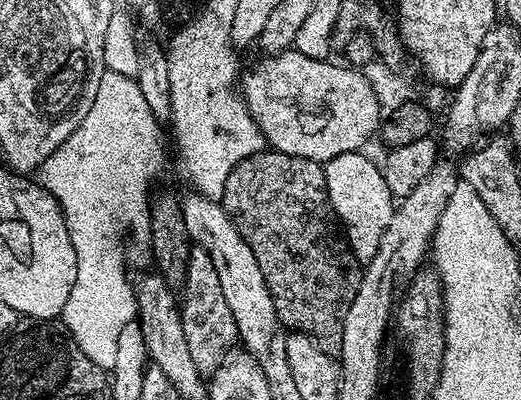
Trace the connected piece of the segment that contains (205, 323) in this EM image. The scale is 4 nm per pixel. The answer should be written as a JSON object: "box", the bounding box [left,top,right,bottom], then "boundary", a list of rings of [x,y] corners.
{"box":[180,246,239,378],"boundary":[[[197,246],[191,247],[190,257],[186,262],[186,281],[180,289],[180,311],[184,338],[188,342],[192,362],[196,362],[196,370],[203,378],[209,378],[217,368],[221,368],[239,339],[236,318],[232,318],[232,310],[224,299],[224,290],[220,287],[216,266],[212,266],[212,258],[208,258],[206,251]]]}

